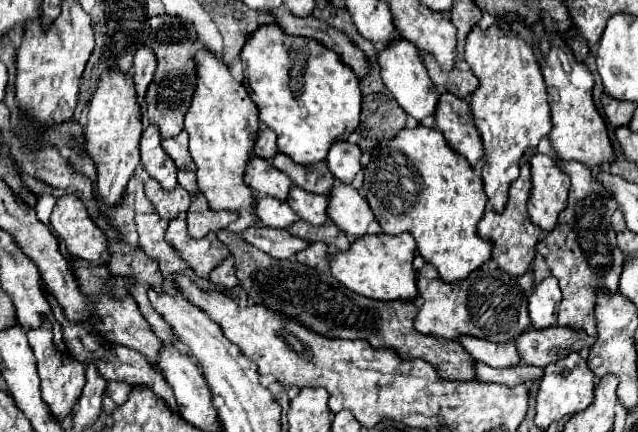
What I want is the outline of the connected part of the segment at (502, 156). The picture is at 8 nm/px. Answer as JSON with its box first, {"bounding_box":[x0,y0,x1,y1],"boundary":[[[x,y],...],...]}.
{"bounding_box":[465,25,551,211],"boundary":[[[475,25],[469,31],[465,61],[481,81],[471,95],[471,113],[485,147],[483,185],[489,197],[489,209],[503,211],[509,185],[515,181],[515,177],[519,177],[521,155],[527,151],[527,147],[537,147],[539,139],[551,131],[547,85],[533,47],[499,25],[489,25],[487,29]]]}

